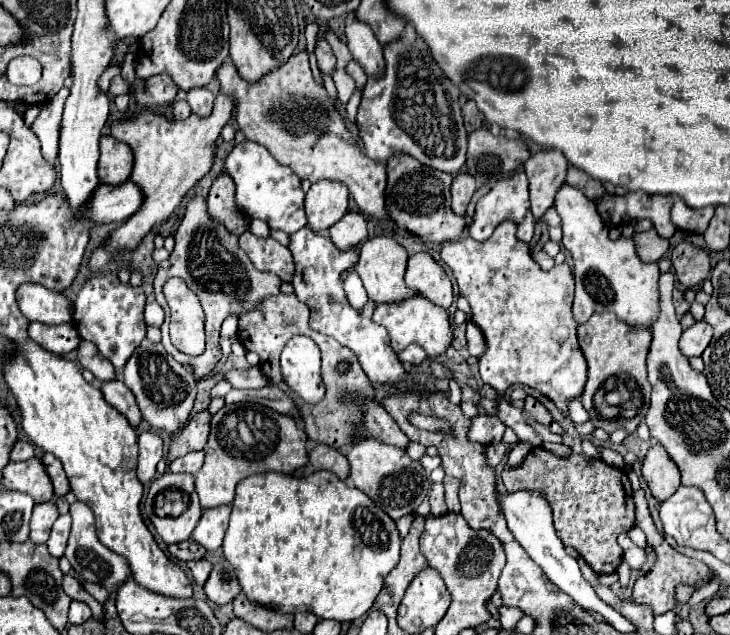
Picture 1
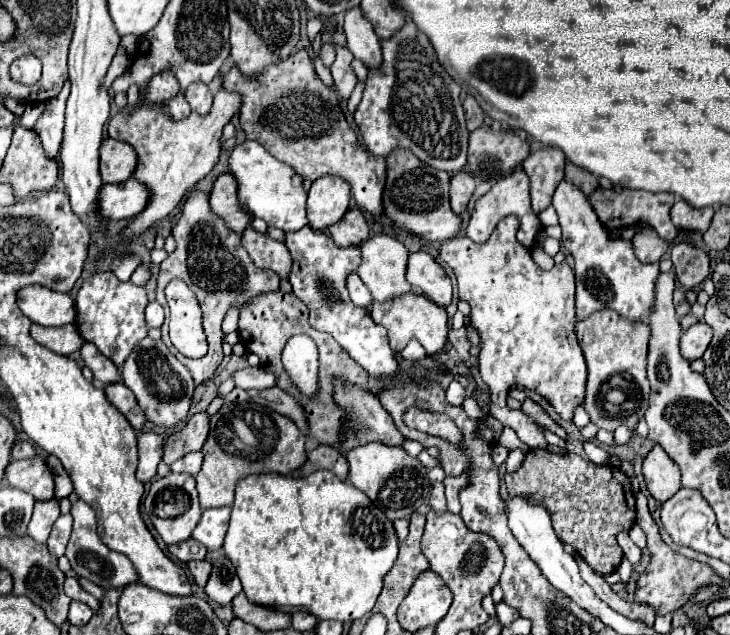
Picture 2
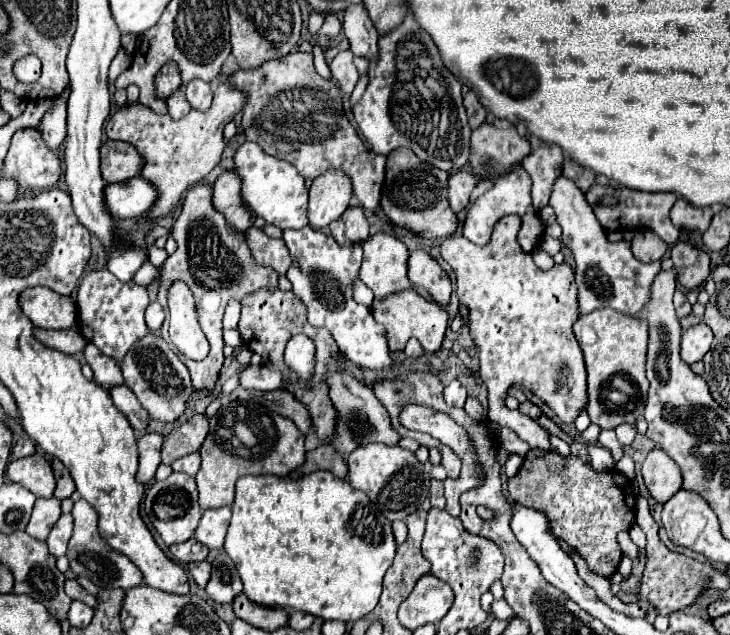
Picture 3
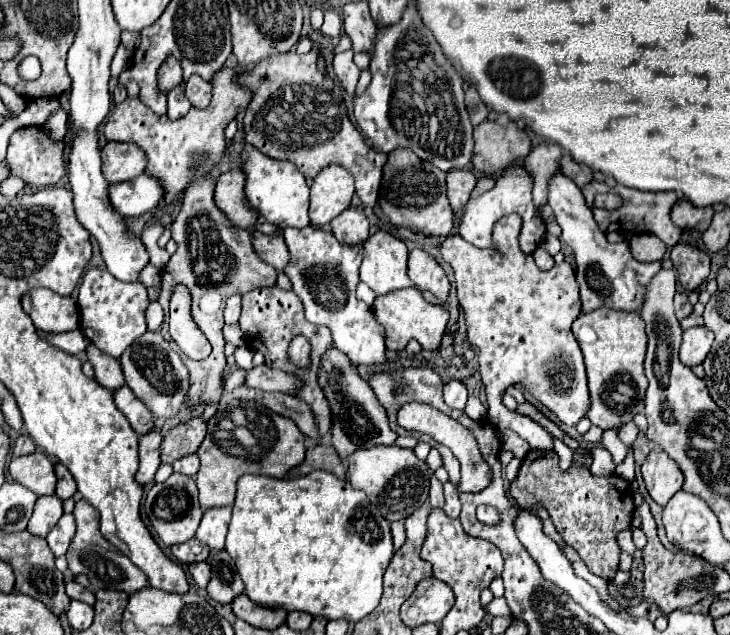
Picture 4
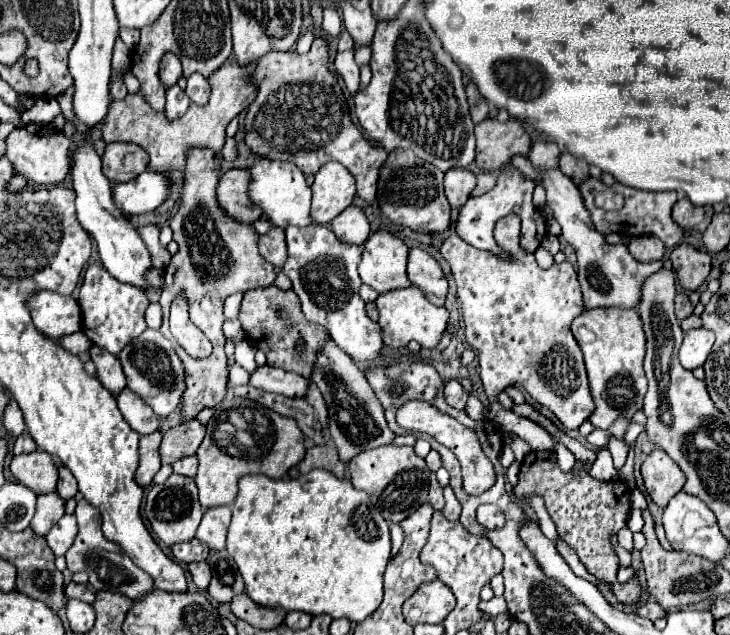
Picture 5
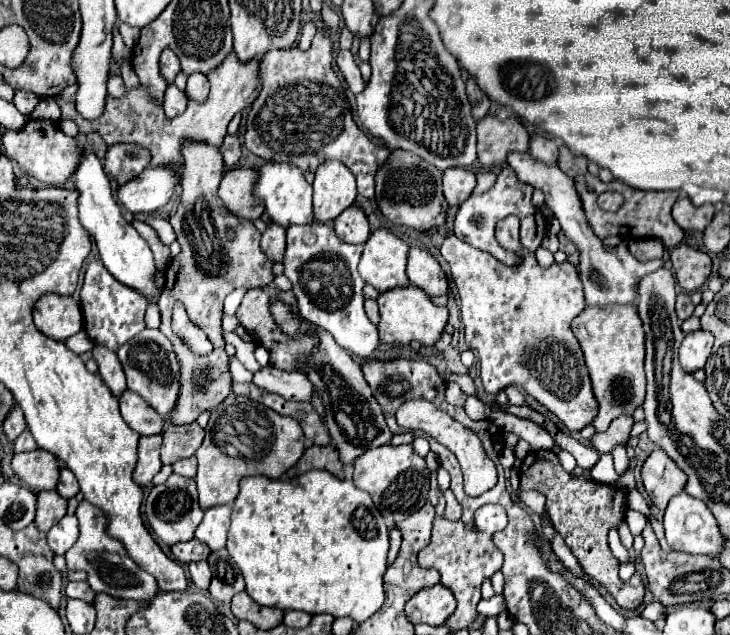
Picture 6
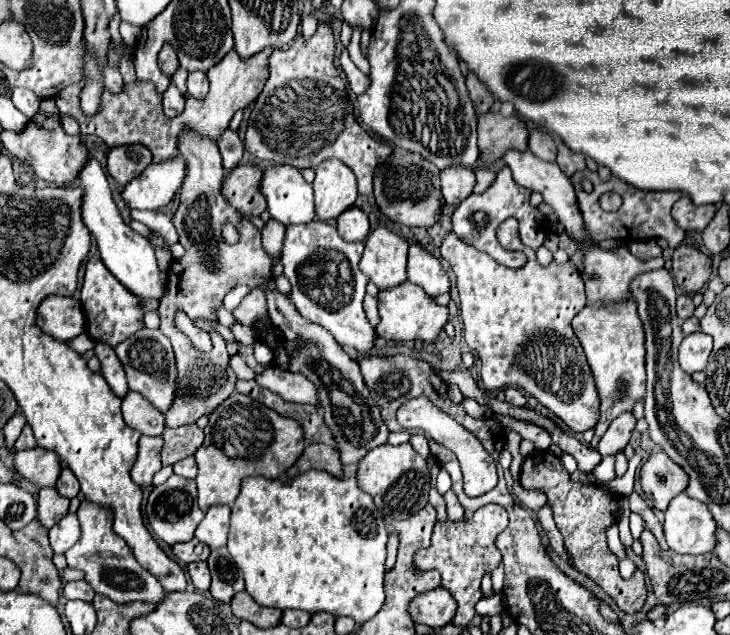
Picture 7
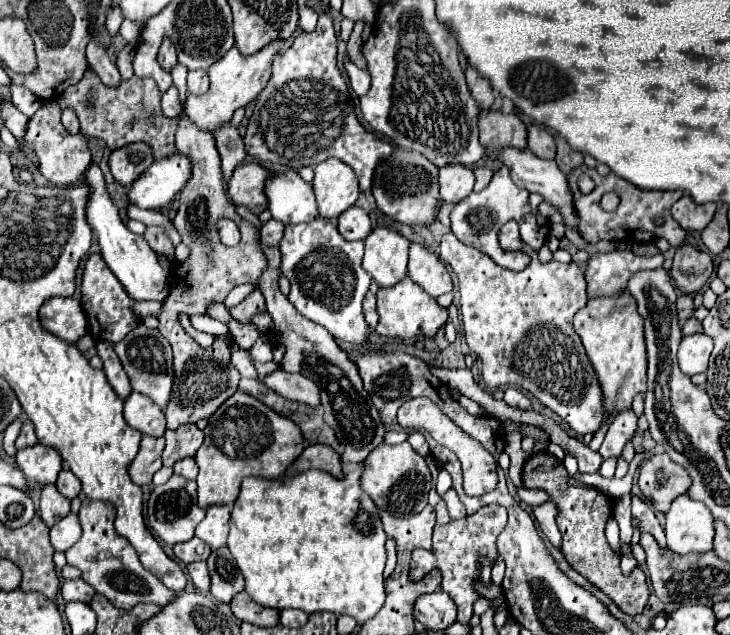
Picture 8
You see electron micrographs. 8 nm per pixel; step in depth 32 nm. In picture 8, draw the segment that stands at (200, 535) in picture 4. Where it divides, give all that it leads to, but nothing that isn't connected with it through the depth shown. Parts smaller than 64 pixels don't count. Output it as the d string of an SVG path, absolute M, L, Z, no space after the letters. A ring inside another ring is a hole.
M210 506L206 510L206 518L196 528L196 536L204 540L212 550L218 550L220 546L226 546L228 520L230 506Z

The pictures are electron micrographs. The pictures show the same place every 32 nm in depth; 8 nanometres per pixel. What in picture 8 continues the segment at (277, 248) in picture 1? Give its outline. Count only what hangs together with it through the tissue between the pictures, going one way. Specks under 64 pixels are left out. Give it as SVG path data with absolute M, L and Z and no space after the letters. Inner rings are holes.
M268 220L262 228L260 228L260 236L262 236L262 244L268 248L278 248L284 236L284 224L280 224L278 220Z

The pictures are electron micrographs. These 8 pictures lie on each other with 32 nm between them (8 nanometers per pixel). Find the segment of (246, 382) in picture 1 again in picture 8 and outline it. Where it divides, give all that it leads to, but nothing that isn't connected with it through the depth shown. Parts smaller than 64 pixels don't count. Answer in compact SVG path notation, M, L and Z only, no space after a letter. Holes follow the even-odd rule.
M282 368L266 374L262 378L262 384L268 386L272 392L280 392L280 396L284 396L286 400L294 400L294 402L304 402L308 406L320 406L320 392L316 388L316 384L312 384L312 380L304 378L302 374L290 374L284 372Z

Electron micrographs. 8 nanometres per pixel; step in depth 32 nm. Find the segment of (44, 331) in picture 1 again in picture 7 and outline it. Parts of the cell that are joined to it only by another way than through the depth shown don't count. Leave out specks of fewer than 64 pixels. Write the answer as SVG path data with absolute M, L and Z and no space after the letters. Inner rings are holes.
M82 332L82 334L78 334L76 338L72 338L72 342L68 342L68 346L70 346L72 350L76 350L78 354L84 354L84 352L88 352L88 350L94 348L94 340L92 340L86 332Z

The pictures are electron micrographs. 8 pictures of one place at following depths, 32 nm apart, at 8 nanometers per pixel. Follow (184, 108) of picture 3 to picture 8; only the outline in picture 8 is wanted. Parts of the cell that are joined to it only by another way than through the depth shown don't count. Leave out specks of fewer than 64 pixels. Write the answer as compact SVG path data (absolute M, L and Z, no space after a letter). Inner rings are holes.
M170 86L164 96L162 96L162 112L168 116L168 118L176 118L180 116L182 112L182 104L180 104L180 96L178 96L178 90L176 86Z

